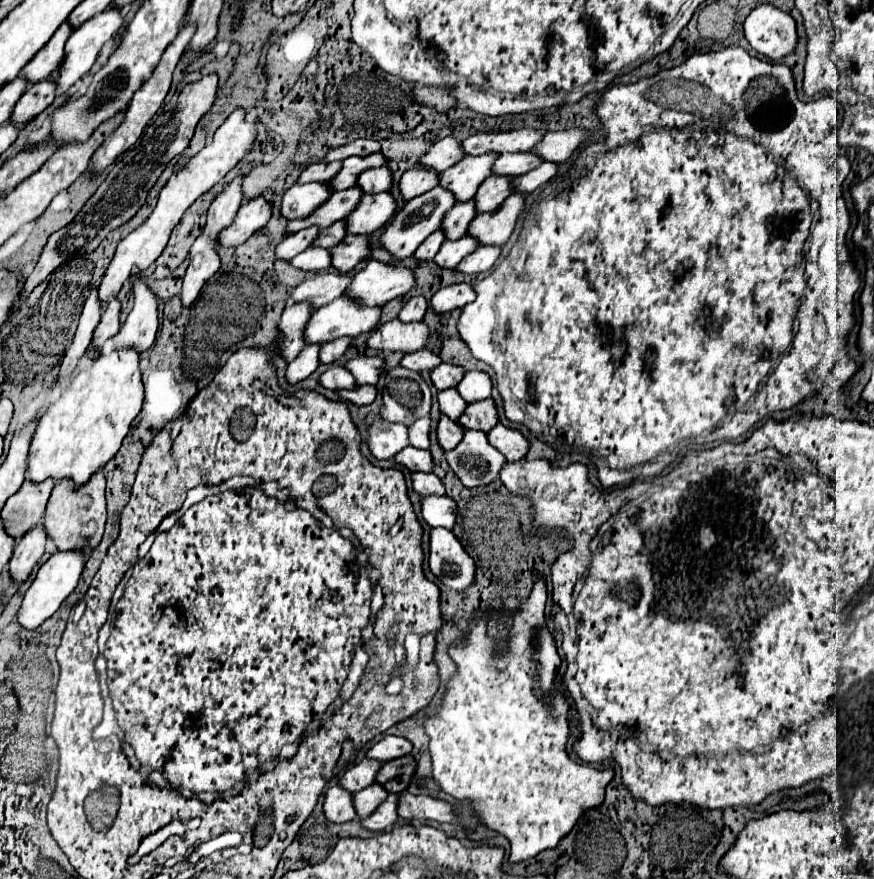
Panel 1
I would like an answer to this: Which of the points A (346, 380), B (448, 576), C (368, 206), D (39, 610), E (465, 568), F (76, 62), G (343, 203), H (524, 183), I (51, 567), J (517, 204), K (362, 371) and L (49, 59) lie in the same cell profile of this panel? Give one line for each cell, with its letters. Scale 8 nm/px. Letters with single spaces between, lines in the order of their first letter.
A
B E
C
D I
F
G
H
J
K
L

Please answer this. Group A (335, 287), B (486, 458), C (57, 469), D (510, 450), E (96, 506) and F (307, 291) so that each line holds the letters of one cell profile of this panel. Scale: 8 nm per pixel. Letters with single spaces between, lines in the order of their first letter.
A F
B
C
D
E

